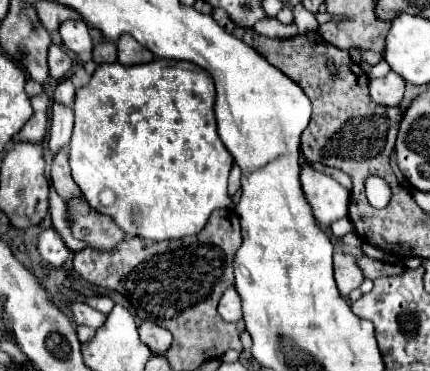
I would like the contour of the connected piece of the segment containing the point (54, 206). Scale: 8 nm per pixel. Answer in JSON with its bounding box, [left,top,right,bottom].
[49,183,88,252]

